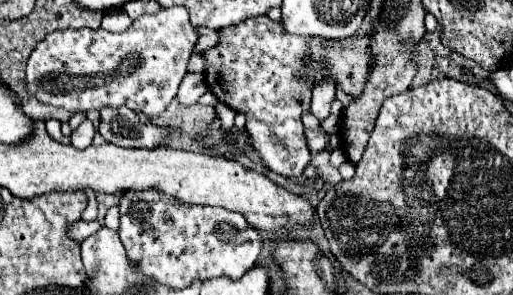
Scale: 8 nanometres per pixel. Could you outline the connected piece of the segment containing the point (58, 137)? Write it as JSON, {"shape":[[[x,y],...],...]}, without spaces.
{"shape":[[[49,119],[45,121],[45,126],[48,134],[56,141],[62,144],[69,144],[70,138],[62,135],[61,123],[56,119]]]}

